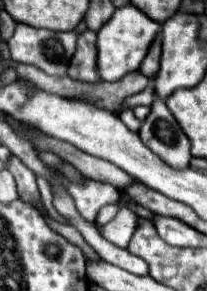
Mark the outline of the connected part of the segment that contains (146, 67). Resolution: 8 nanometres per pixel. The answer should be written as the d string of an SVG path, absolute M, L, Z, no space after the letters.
M157 36L157 38L153 40L153 44L151 44L145 60L141 62L141 68L139 68L139 70L141 70L143 74L147 74L147 78L151 78L151 80L153 80L155 72L159 70L159 56L161 56L161 36Z

